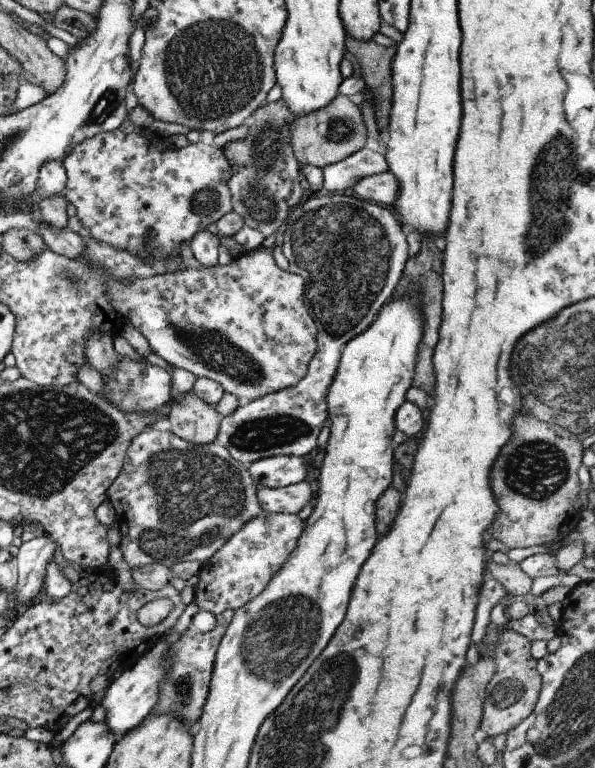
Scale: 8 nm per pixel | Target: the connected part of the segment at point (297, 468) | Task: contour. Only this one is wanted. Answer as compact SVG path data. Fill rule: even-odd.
M277 455L252 462L247 469L257 485L277 488L303 481L307 467L309 461L301 457Z

